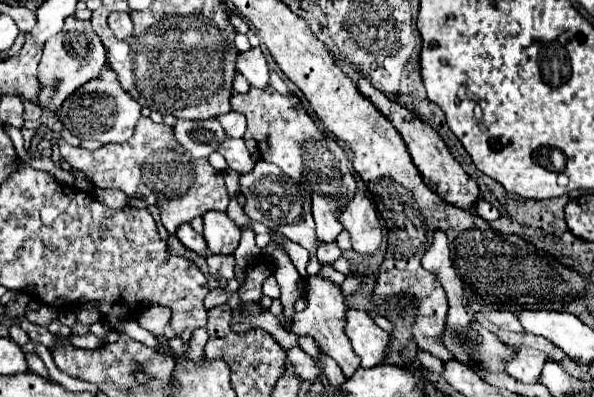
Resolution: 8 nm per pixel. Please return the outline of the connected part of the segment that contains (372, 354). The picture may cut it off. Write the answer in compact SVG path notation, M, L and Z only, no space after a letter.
M349 309L345 315L345 335L351 341L355 355L361 359L361 367L375 367L385 363L391 339L375 325L371 313Z

